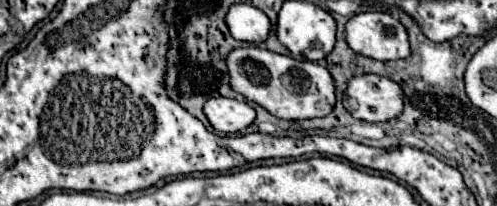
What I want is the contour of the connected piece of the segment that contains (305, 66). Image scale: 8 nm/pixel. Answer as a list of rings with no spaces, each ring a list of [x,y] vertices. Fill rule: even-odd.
[[[255,45],[233,49],[225,57],[225,63],[229,73],[229,87],[249,101],[265,107],[271,115],[279,119],[299,121],[325,117],[335,105],[333,77],[319,63],[297,61],[287,55],[277,55],[269,49],[259,49]]]

